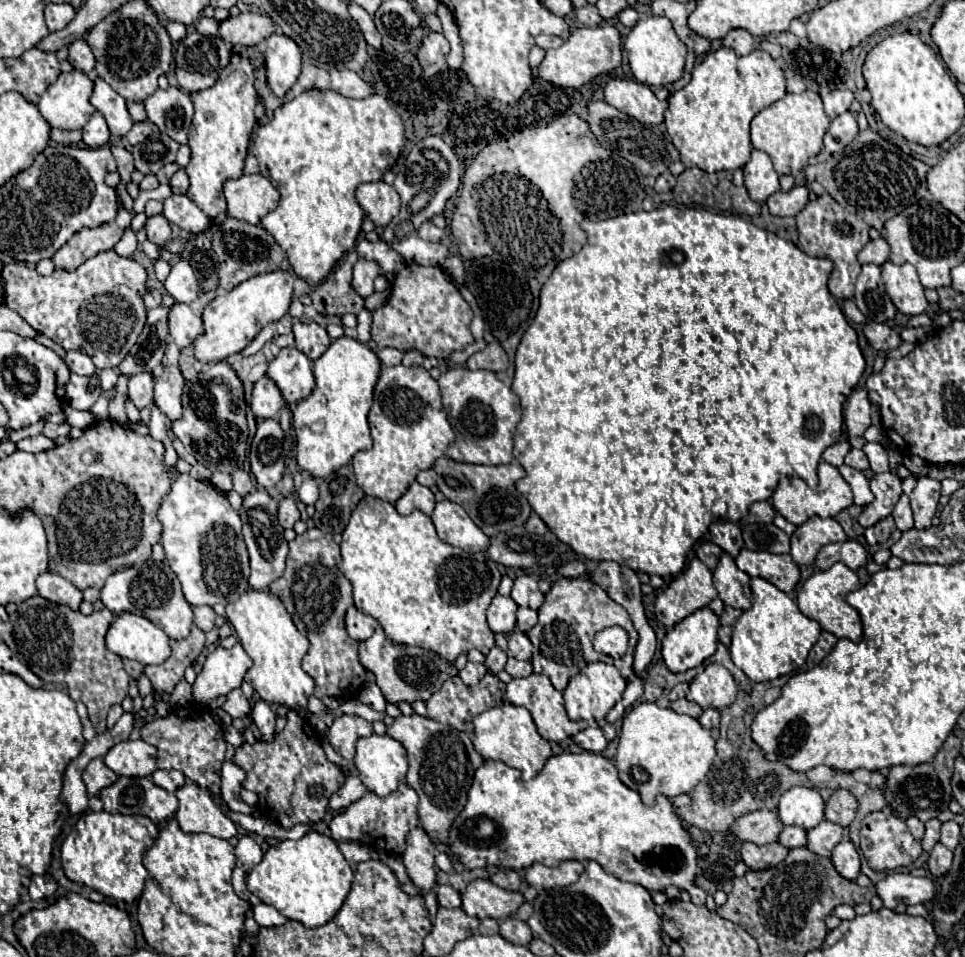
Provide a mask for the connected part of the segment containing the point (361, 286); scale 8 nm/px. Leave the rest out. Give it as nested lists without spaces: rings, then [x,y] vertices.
[[[358,260],[358,264],[354,266],[354,280],[352,280],[352,288],[362,296],[368,298],[374,292],[374,278],[380,274],[380,266],[376,262],[368,262],[368,260]]]

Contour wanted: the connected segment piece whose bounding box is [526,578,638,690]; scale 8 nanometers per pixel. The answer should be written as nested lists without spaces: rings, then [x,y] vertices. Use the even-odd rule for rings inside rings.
[[[560,578],[556,584],[550,588],[546,594],[544,604],[538,608],[538,624],[526,634],[530,642],[534,644],[534,656],[532,656],[532,666],[536,674],[544,674],[550,678],[556,690],[564,690],[570,682],[570,678],[584,668],[590,662],[614,662],[620,670],[620,674],[630,680],[634,678],[634,648],[638,642],[638,632],[632,624],[632,618],[628,612],[616,604],[596,582],[590,582],[588,578]],[[608,626],[620,626],[628,632],[628,652],[614,660],[608,658],[606,654],[598,654],[592,648],[592,638],[598,630],[604,630]]]

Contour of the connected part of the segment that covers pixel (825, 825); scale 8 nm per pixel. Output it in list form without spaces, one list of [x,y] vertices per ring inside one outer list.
[[[822,820],[816,828],[810,830],[810,840],[806,848],[810,848],[812,852],[818,852],[820,856],[830,856],[832,848],[844,838],[844,834],[846,830],[840,824]]]

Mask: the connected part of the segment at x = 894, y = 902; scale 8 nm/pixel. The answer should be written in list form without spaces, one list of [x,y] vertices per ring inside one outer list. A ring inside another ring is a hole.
[[[890,872],[886,878],[876,882],[876,896],[886,908],[896,908],[900,902],[924,904],[934,898],[934,880],[930,876],[916,878],[908,872]]]

